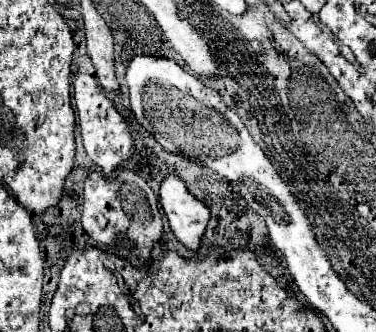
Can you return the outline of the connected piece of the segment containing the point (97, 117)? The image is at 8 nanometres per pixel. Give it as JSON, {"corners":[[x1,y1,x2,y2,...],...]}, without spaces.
{"corners":[[77,73,73,81,73,89,75,89,75,107,77,107,77,117,79,117,79,133,81,133,85,151,93,159,93,163,97,163,103,169,103,173,109,175,117,165,127,161,133,149,133,139,129,133,127,121,115,111,111,101,103,95,93,75]]}

